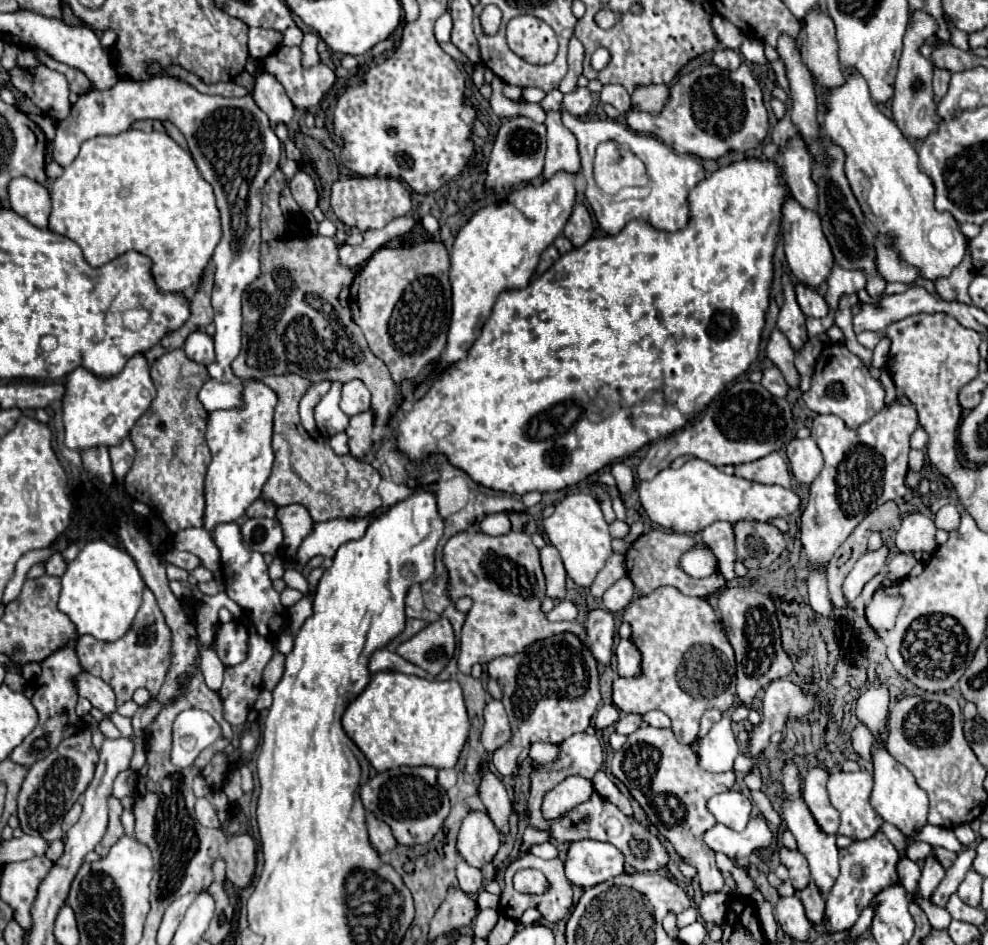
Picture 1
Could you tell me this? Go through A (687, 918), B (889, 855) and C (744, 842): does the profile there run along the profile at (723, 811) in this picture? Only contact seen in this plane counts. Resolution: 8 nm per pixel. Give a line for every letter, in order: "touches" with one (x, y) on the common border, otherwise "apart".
A: apart
B: apart
C: touches (732, 828)

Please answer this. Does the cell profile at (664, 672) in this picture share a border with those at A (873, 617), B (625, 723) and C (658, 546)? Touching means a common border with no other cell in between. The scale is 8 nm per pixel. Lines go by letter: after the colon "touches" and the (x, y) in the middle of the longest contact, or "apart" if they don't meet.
A: apart
B: touches (632, 713)
C: touches (676, 588)

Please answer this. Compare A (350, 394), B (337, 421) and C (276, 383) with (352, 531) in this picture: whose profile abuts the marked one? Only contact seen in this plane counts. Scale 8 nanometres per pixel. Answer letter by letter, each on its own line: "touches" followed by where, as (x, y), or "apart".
A: apart
B: apart
C: touches (343, 518)

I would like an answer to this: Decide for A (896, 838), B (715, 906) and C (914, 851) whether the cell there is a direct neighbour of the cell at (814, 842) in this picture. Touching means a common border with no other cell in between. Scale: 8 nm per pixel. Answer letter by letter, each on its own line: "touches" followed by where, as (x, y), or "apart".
A: apart
B: apart
C: apart

